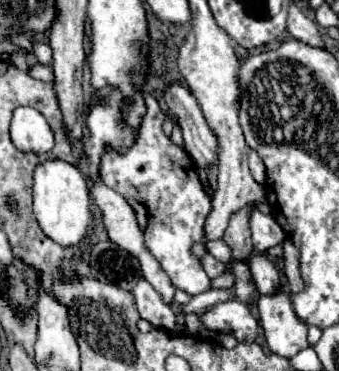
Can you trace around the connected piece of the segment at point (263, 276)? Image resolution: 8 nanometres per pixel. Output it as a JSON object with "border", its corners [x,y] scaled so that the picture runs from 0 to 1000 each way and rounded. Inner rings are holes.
{"border":[[[767,682],[767,687],[737,693],[732,714],[737,714],[737,730],[743,730],[743,747],[749,747],[761,790],[767,795],[808,790],[814,774],[826,768],[826,741],[820,741],[808,709],[785,687]]]}

